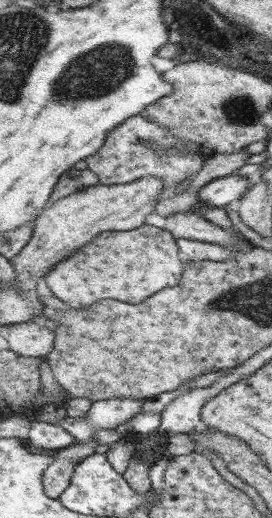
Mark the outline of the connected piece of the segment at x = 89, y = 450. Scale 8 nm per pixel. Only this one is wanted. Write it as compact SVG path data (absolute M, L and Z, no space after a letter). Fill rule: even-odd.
M91 437L86 443L73 442L68 447L54 451L55 459L48 464L42 477L43 491L52 499L57 500L64 489L68 488L74 466L82 458L94 454L96 446L96 442Z

